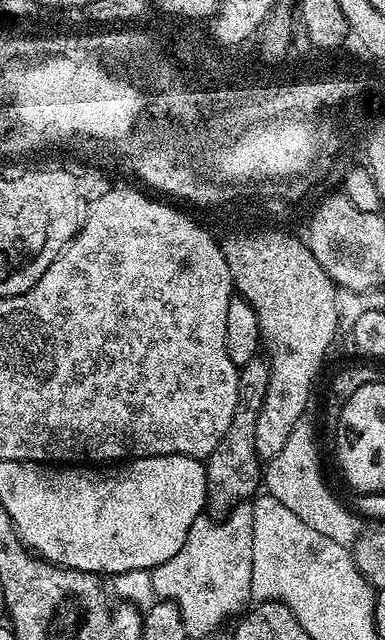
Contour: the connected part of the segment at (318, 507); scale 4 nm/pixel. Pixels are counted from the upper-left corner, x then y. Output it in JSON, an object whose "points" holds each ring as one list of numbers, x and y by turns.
{"points":[[308,423,296,425,290,439,286,439,286,444,282,446,282,451,278,451,278,455,267,462,262,473,262,485,267,496,278,499,282,507,290,507,290,511,294,511,302,523,314,527,314,531,326,535,326,539,334,539,334,543,339,545,355,546,362,532,361,518,328,490,324,473,320,470,320,449,316,446,316,433]]}

